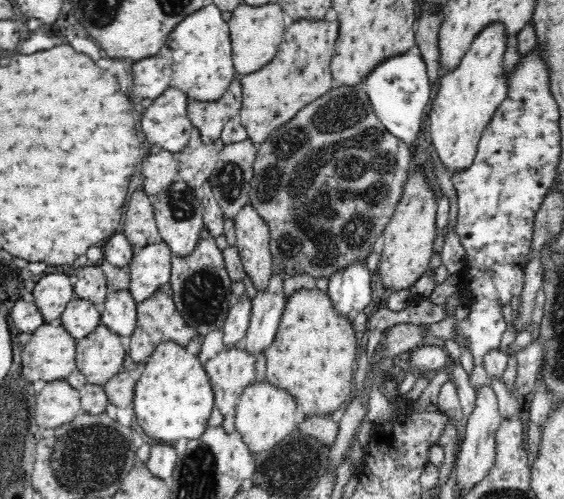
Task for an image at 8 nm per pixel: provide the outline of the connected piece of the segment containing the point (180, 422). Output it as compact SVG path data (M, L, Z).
M174 341L160 343L145 362L145 369L136 381L132 406L137 423L151 439L155 439L155 443L172 444L181 437L188 440L199 439L208 427L207 420L211 417L214 406L214 393L204 364L199 361L198 356L187 352L185 347Z

